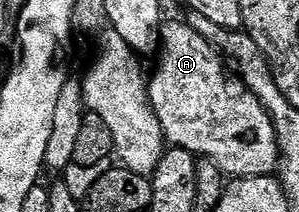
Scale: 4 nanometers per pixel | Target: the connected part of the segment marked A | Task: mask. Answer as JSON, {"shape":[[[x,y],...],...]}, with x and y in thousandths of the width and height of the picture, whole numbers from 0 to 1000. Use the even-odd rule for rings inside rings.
{"shape":[[[579,94],[548,118],[538,142],[538,198],[532,212],[532,269],[538,288],[525,302],[525,325],[505,340],[492,377],[498,425],[498,491],[512,505],[518,557],[532,557],[532,594],[545,613],[555,665],[582,698],[609,698],[645,722],[662,745],[699,755],[726,797],[766,840],[803,840],[809,830],[910,830],[933,792],[933,703],[926,693],[926,637],[920,632],[920,594],[906,575],[906,557],[893,538],[893,519],[880,500],[880,481],[866,481],[866,462],[853,462],[853,443],[839,443],[829,415],[806,392],[803,373],[783,368],[759,335],[759,302],[732,259],[722,226],[699,208],[659,146],[629,113],[592,94]]]}

